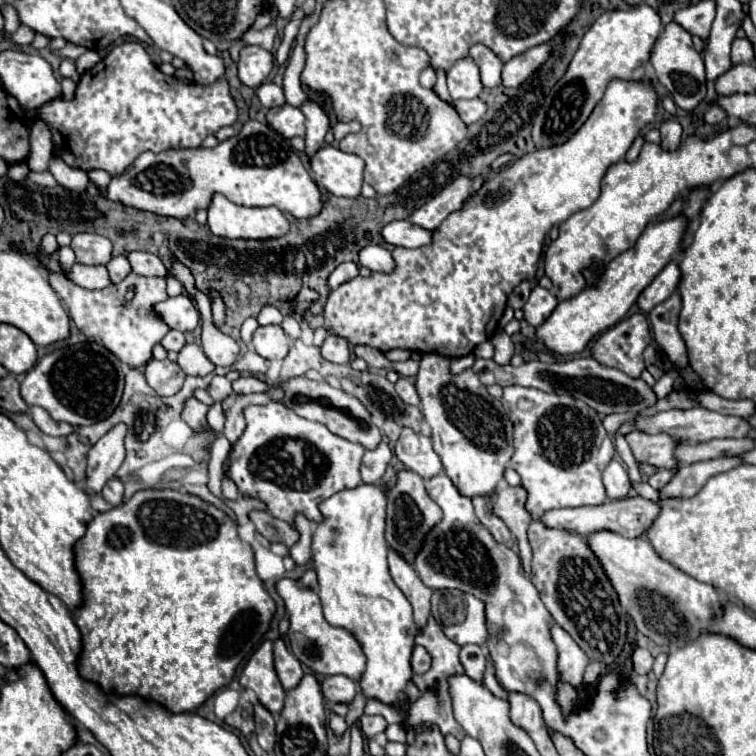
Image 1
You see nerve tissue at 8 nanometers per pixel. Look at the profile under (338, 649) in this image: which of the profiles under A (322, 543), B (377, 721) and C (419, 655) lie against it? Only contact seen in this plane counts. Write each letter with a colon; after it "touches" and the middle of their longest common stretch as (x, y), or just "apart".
A: touches (343, 628)
B: apart
C: apart

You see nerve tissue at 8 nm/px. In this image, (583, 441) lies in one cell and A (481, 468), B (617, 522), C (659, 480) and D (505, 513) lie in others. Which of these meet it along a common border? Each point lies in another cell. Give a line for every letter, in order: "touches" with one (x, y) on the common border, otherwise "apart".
A: touches (512, 428)
B: touches (572, 507)
C: apart
D: touches (525, 502)

